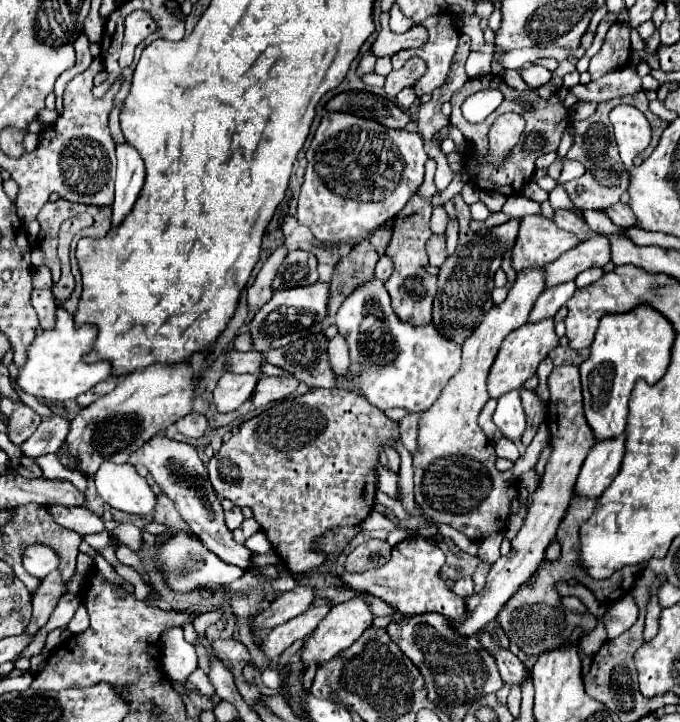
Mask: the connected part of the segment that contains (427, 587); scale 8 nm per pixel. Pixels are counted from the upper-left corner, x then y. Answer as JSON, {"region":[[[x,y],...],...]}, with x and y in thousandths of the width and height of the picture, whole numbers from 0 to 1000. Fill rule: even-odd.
{"region":[[[606,740],[576,759],[576,773],[565,784],[559,784],[553,789],[529,792],[529,795],[503,792],[500,801],[506,803],[506,809],[512,809],[521,817],[565,828],[565,834],[571,834],[576,842],[582,842],[591,853],[644,848],[656,856],[679,856],[682,853],[682,828],[662,820],[656,806],[650,806],[644,801],[644,792],[653,778],[656,778],[656,770],[647,762],[647,756],[641,756],[638,748]]]}

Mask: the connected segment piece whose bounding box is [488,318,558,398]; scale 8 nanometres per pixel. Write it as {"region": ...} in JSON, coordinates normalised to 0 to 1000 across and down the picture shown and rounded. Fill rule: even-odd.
{"region":[[[803,440],[803,446],[788,446],[788,449],[771,449],[753,463],[747,463],[732,485],[732,493],[721,510],[718,518],[718,546],[721,551],[735,551],[738,546],[768,537],[768,532],[788,518],[791,504],[806,493],[809,485],[821,479],[821,465],[815,460],[815,443]]]}

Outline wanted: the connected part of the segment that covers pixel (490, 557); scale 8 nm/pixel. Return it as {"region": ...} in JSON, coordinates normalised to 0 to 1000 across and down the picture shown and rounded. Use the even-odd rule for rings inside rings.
{"region":[[[726,737],[726,740],[721,740],[715,748],[718,748],[715,753],[712,753],[712,748],[709,748],[709,753],[706,753],[706,767],[703,767],[703,773],[706,773],[706,776],[712,776],[712,778],[726,781],[726,778],[729,778],[729,773],[735,773],[738,737]]]}

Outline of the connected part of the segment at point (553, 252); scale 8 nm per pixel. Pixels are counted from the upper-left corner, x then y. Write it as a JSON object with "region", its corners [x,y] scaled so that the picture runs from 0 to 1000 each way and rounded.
{"region":[[[774,299],[768,302],[765,324],[753,346],[753,371],[759,377],[774,371],[797,371],[847,338],[844,324],[829,324],[829,319],[806,302]]]}

